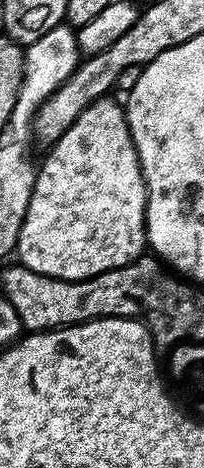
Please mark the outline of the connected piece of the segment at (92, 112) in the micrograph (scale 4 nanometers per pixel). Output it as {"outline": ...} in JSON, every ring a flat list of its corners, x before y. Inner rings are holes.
{"outline":[[100,98,92,102,81,115,77,118,77,122,73,122,73,126,69,126,69,130,65,130,65,134,61,134,61,138,56,144,50,145,47,157,44,158,43,164,38,165,35,175,35,185,33,186,33,194,29,198,29,210,25,214,25,222,21,226,21,234,17,245,17,260,29,270,33,270,37,274,45,274,49,278,57,278,58,280,88,280,91,276,96,276,102,272,108,272,114,268,120,268,126,264,132,264,144,255,145,249,148,247,147,242,147,187,145,186,145,178,143,171,139,165,137,158,137,150,135,143,131,137,131,131,127,125,127,113,124,105,119,104,112,98]]}

